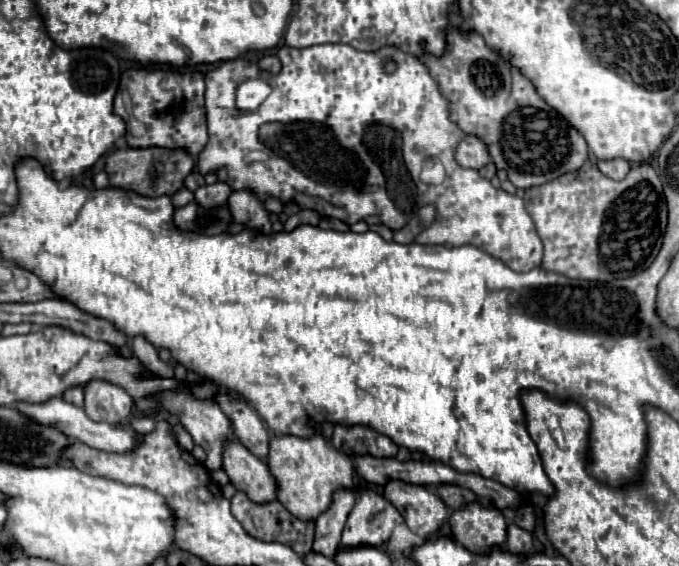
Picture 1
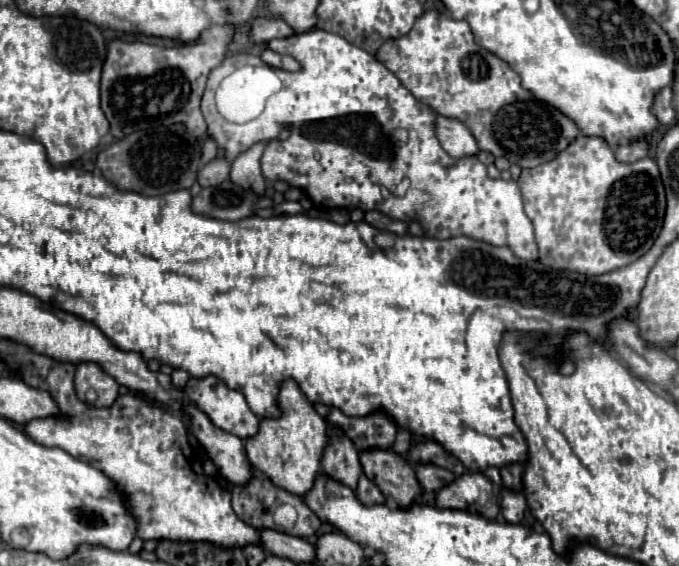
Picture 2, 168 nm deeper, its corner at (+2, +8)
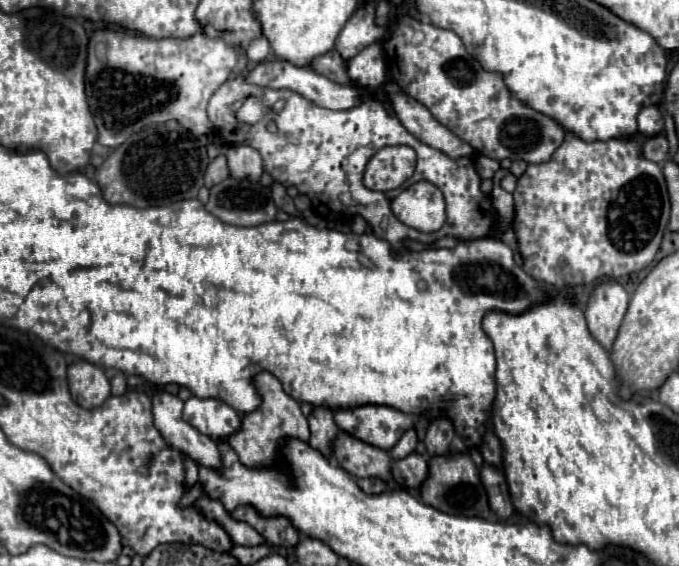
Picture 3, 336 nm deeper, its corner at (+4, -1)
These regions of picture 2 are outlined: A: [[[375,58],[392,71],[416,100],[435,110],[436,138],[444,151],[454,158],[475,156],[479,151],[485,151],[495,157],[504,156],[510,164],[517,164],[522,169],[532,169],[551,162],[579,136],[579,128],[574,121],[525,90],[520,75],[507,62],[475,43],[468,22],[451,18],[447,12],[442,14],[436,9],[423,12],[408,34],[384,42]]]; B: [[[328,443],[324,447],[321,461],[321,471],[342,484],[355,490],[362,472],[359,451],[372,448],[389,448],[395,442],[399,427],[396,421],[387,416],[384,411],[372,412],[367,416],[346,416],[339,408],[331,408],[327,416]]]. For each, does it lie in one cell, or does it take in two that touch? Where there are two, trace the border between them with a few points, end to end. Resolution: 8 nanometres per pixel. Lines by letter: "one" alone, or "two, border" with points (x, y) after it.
A: two, border (437, 115), (444, 115), (461, 121), (469, 129), (479, 150)
B: two, border (328, 423), (338, 428), (358, 451)

